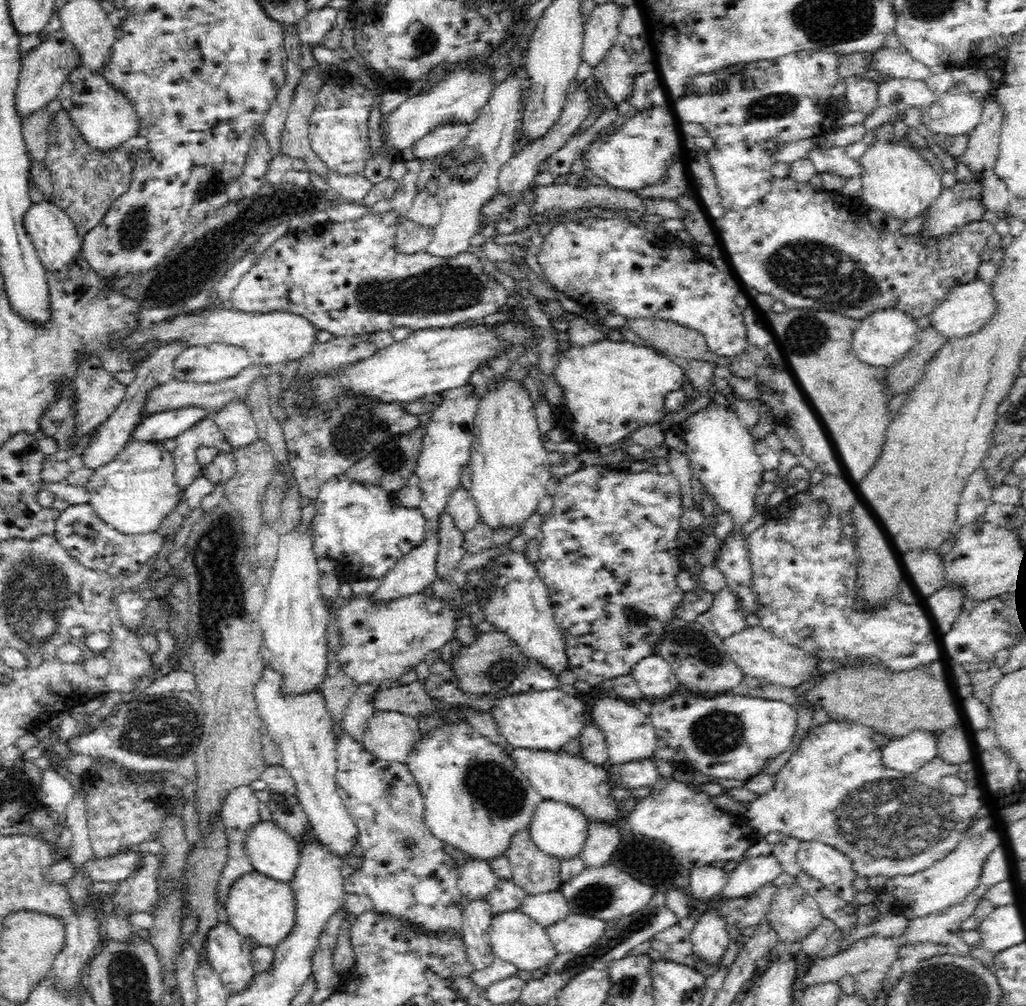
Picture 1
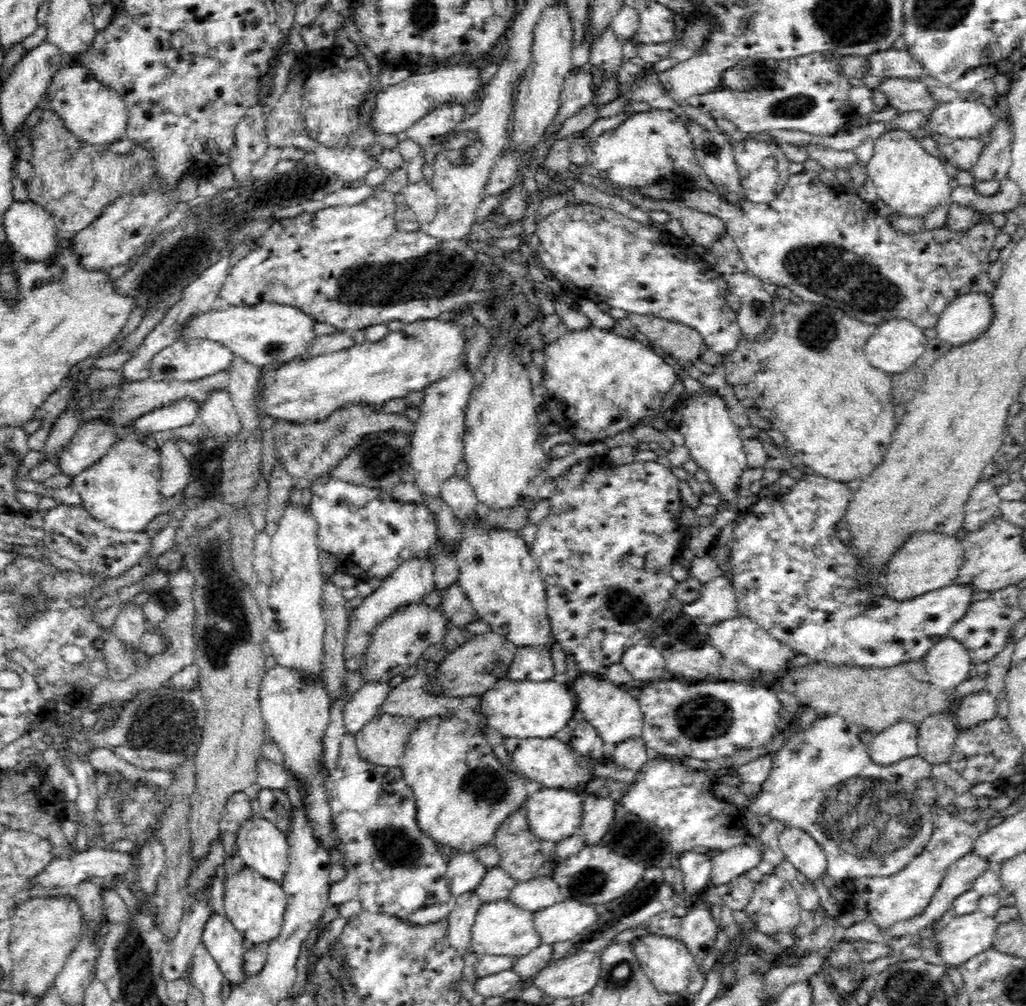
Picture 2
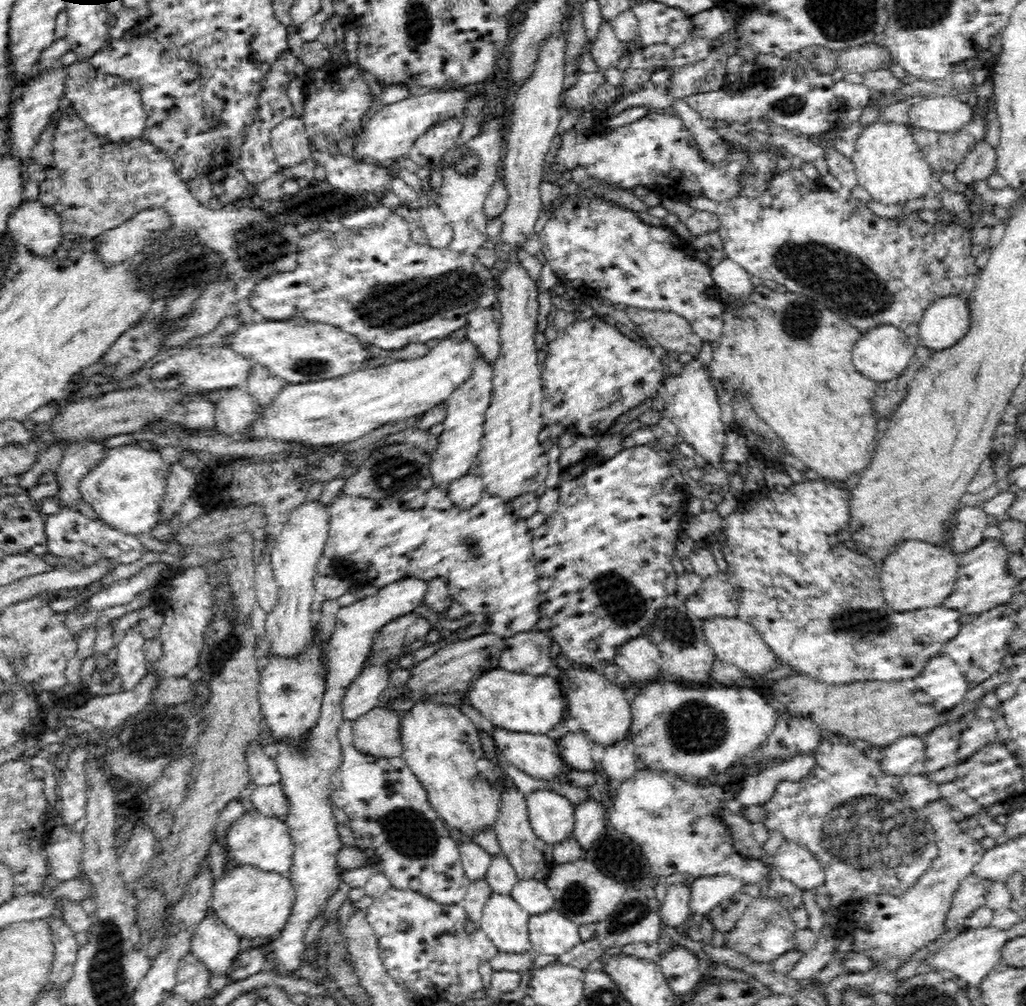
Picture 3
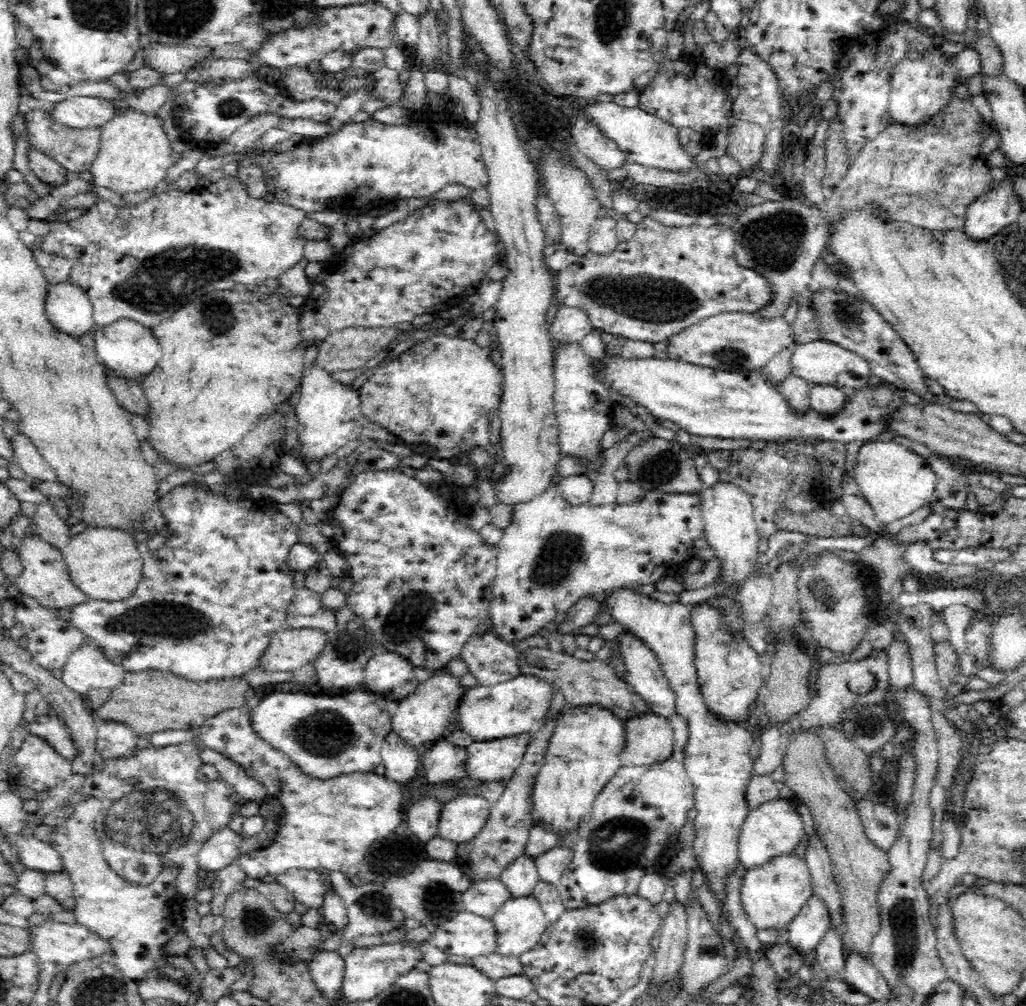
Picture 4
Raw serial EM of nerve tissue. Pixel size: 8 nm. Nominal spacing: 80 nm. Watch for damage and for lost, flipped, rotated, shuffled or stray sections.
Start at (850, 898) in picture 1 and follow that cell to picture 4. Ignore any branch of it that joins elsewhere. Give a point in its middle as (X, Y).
(223, 847)

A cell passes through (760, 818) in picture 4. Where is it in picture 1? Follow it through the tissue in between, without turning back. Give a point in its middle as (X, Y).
(273, 853)

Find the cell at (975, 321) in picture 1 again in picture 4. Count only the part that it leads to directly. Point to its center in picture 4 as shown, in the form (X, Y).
(66, 307)

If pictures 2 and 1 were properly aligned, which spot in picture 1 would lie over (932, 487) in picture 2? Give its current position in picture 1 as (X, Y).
(919, 492)

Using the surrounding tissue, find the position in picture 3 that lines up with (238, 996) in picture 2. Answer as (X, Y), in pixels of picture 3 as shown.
(237, 1001)

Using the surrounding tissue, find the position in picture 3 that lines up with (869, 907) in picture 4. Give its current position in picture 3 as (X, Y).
(144, 926)

